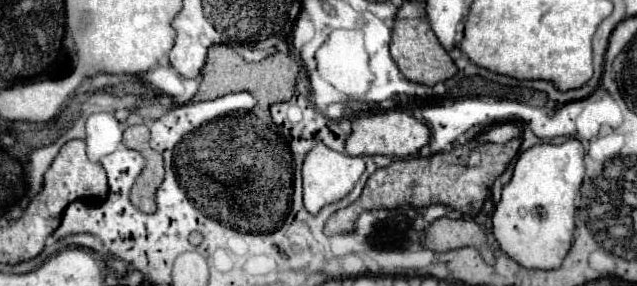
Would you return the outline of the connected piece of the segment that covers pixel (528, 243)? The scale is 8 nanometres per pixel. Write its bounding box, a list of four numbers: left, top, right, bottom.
[492,139,584,269]

